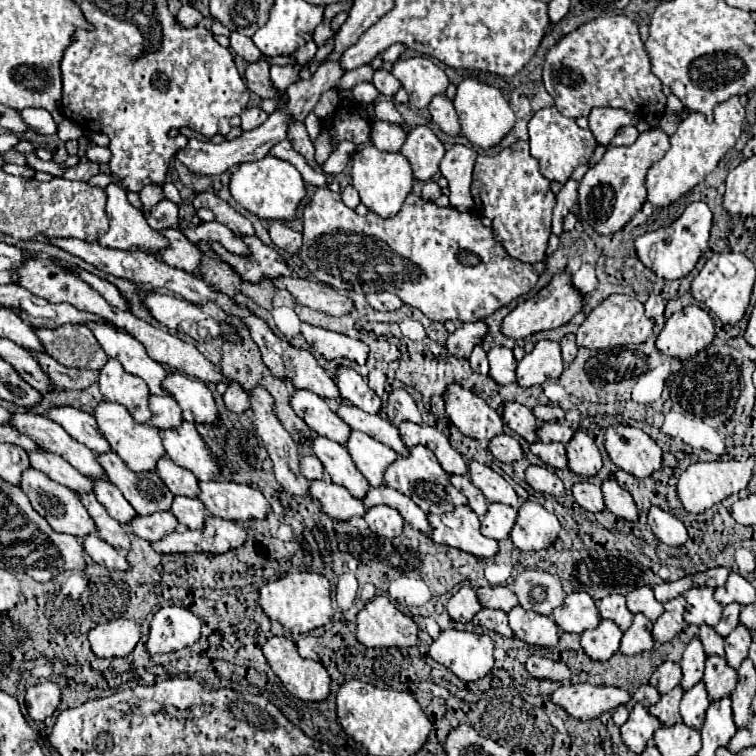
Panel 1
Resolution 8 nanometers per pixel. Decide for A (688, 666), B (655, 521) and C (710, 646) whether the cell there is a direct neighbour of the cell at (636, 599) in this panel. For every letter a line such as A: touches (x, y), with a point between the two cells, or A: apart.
A: apart
B: apart
C: apart

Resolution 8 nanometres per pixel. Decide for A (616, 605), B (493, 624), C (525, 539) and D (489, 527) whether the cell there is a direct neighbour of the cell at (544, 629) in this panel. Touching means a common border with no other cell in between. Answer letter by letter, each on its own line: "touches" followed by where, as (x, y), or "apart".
A: apart
B: touches (509, 624)
C: apart
D: apart

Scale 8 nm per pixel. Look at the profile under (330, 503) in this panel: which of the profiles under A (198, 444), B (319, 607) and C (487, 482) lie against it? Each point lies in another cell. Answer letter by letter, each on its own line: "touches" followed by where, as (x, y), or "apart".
A: apart
B: apart
C: apart

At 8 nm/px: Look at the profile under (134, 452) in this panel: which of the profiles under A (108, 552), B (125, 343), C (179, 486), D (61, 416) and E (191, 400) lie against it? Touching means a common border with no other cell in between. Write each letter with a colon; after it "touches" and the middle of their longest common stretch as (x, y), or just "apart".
A: apart
B: apart
C: touches (157, 462)
D: touches (101, 432)
E: apart

